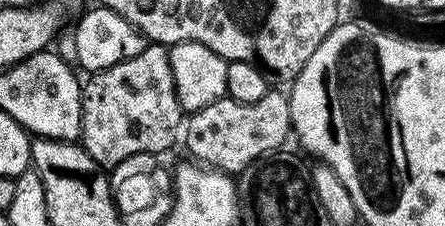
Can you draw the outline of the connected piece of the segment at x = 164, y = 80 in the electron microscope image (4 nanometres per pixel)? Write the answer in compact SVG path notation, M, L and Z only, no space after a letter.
M145 44L142 55L114 63L114 67L91 74L83 82L79 144L102 167L116 166L135 153L160 155L175 137L177 140L182 110L168 52L163 45Z

